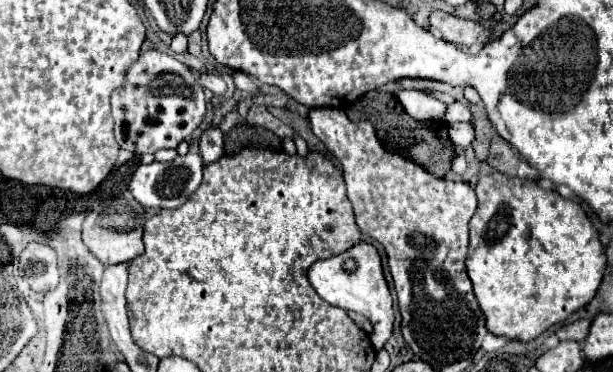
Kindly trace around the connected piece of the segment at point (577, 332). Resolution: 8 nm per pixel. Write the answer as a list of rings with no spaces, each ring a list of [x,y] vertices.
[[[576,320],[576,322],[570,322],[570,324],[562,326],[560,330],[556,330],[556,336],[558,336],[558,340],[582,342],[588,334],[588,326],[590,326],[590,320]]]

